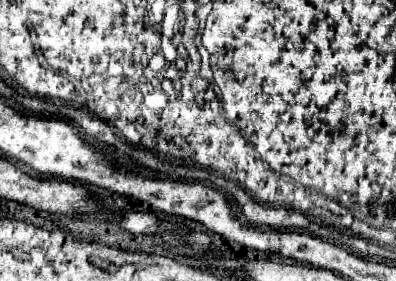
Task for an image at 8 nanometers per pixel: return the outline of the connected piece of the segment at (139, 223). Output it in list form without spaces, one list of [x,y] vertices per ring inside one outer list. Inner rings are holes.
[[[122,210],[124,212],[124,230],[132,234],[154,234],[158,230],[158,218],[154,214],[146,212],[132,212],[132,210]]]

